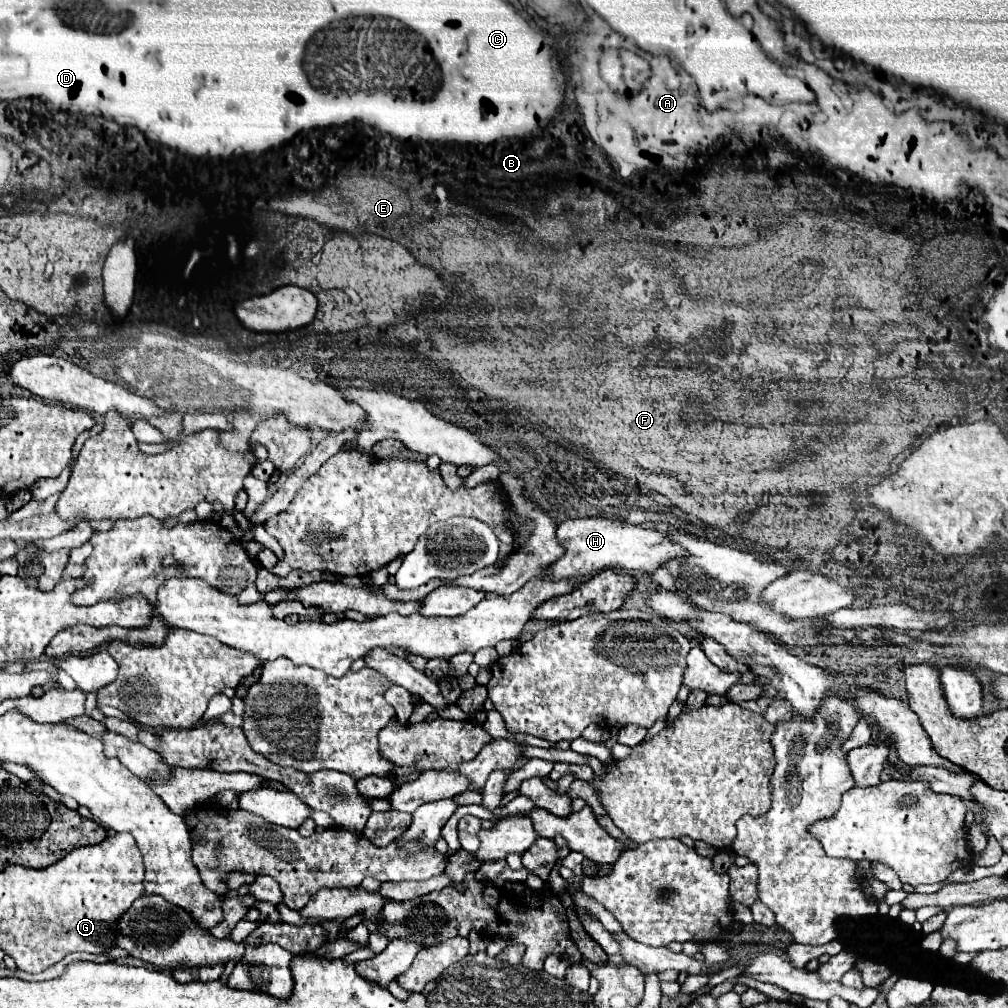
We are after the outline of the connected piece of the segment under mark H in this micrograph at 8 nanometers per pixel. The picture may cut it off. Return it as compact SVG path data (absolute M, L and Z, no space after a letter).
M585 517L585 519L567 519L557 529L557 539L565 545L565 555L561 557L561 567L551 567L545 579L581 579L587 575L595 575L603 569L615 571L657 571L671 559L689 557L681 545L673 543L667 533L661 533L655 527L635 525L627 519L601 519L601 517Z

